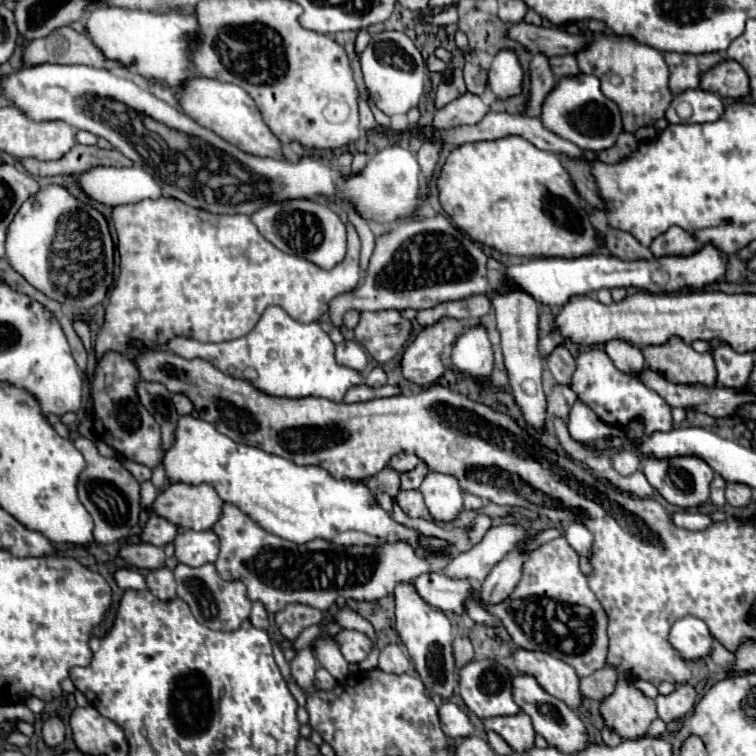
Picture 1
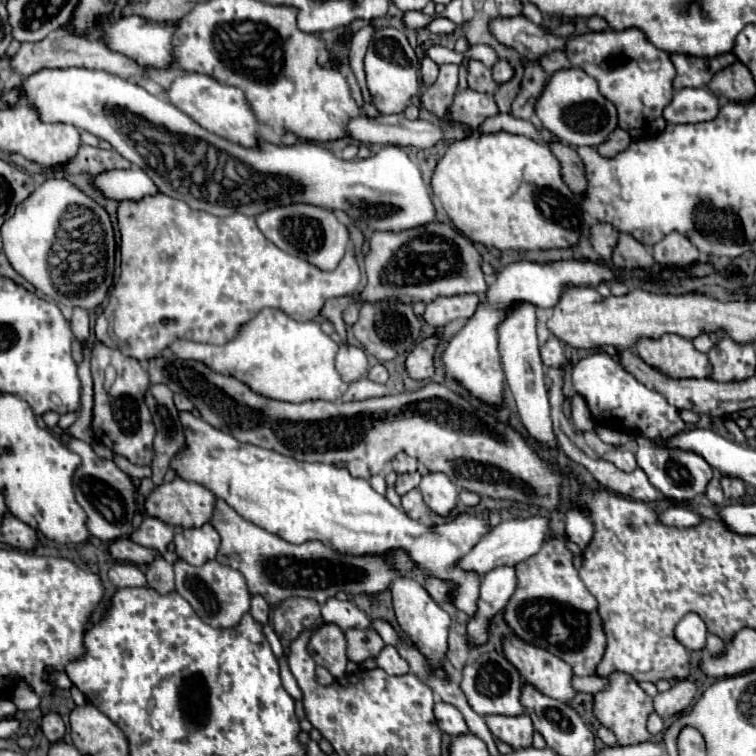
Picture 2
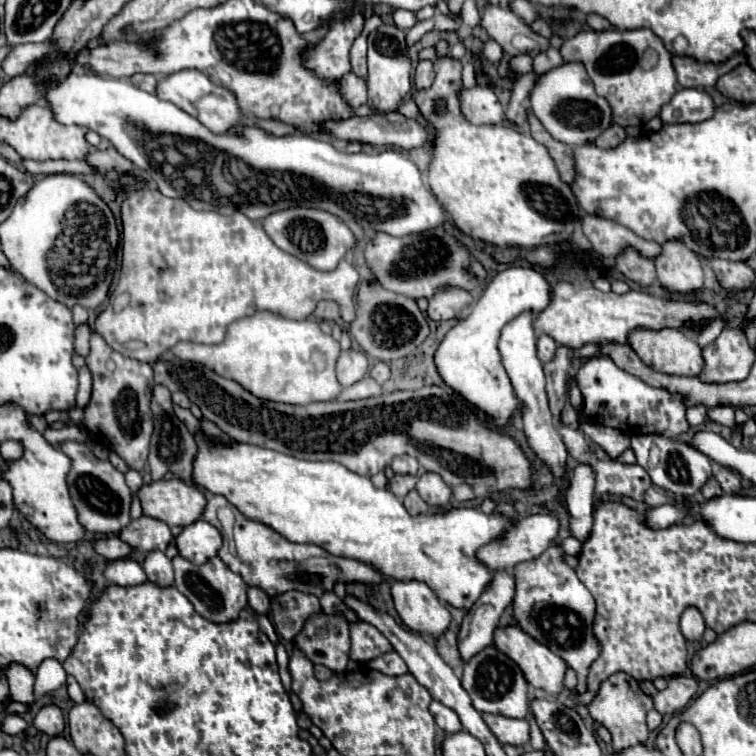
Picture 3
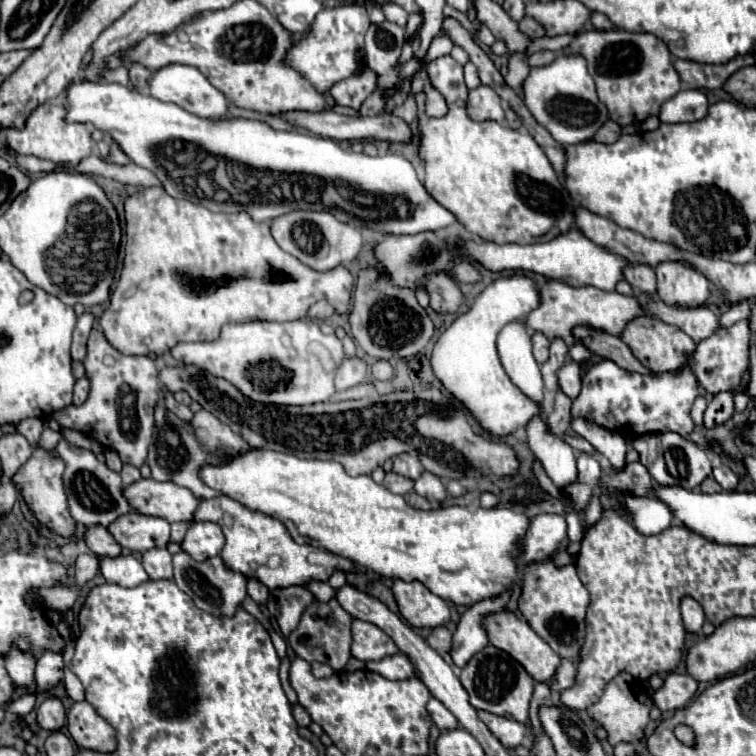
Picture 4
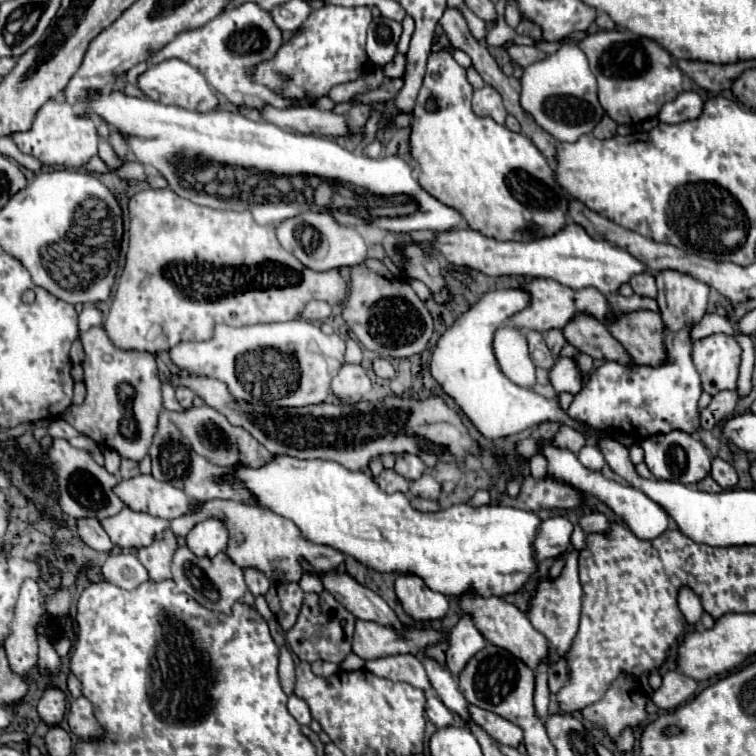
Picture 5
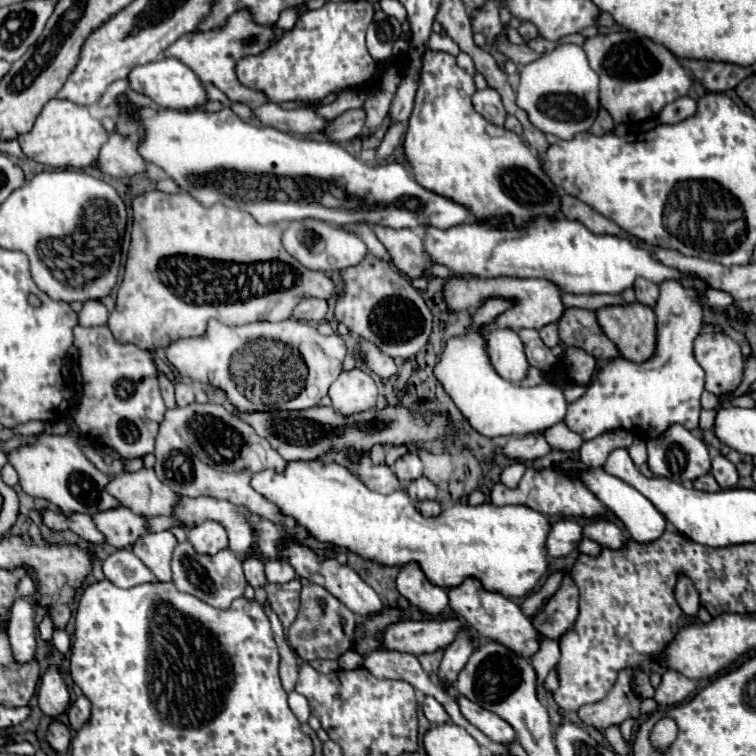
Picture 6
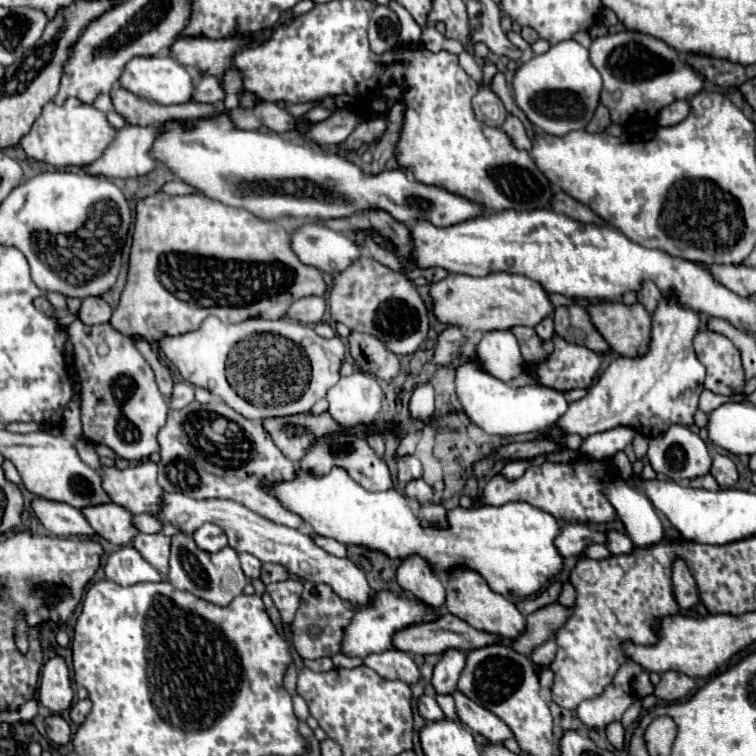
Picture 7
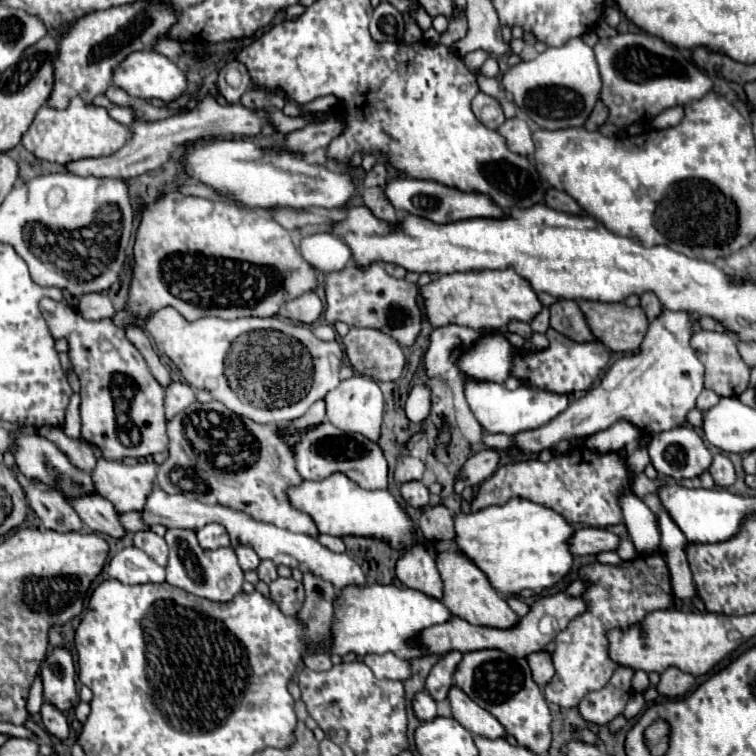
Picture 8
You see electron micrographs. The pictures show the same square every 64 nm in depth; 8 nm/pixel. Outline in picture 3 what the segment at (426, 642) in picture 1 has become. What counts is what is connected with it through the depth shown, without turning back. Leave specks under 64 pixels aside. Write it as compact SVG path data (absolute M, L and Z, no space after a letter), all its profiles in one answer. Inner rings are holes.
M394 580L392 598L402 622L418 634L438 638L450 624L448 608L426 584L418 580Z

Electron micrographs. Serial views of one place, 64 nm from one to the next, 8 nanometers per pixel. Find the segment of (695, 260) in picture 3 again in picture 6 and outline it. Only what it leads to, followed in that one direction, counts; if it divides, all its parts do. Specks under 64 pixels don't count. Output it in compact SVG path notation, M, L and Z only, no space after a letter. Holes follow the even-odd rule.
M668 280L660 284L656 314L656 354L646 362L630 362L626 358L610 360L586 386L586 394L568 404L566 426L592 440L610 430L630 430L642 434L644 440L660 436L670 424L682 424L696 430L700 416L700 394L704 390L704 370L694 360L692 344L702 326L702 304L698 292Z

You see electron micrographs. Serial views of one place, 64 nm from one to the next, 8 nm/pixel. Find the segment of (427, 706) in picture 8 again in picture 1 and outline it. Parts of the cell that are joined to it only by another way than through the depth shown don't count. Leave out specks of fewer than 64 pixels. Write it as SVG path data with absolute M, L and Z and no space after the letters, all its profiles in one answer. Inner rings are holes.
M444 700L438 706L438 716L442 722L444 734L450 738L466 738L474 732L474 726L472 726L468 714L458 704L454 704L450 700Z

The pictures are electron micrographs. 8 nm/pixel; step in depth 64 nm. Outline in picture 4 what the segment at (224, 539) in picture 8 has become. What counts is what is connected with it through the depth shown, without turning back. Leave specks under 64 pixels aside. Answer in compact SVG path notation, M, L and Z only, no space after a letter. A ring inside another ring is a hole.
M192 522L182 540L182 550L186 550L198 562L220 554L222 546L224 532L216 522Z

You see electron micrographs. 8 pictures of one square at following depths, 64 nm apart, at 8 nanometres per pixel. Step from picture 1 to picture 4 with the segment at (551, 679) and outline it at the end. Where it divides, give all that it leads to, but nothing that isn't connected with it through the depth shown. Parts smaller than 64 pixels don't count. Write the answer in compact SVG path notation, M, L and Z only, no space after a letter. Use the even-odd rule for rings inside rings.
M504 608L502 612L486 614L482 620L482 626L488 634L490 644L496 648L502 648L510 656L514 656L514 660L518 660L536 682L548 682L556 674L556 668L560 664L560 656L530 628L530 624L524 618L516 616L516 612L510 612Z

